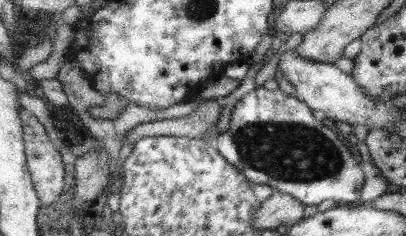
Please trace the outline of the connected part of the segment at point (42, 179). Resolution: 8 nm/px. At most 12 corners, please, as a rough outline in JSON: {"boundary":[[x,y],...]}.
{"boundary":[[23,109],[26,154],[43,206],[58,202],[65,166],[47,128]]}

